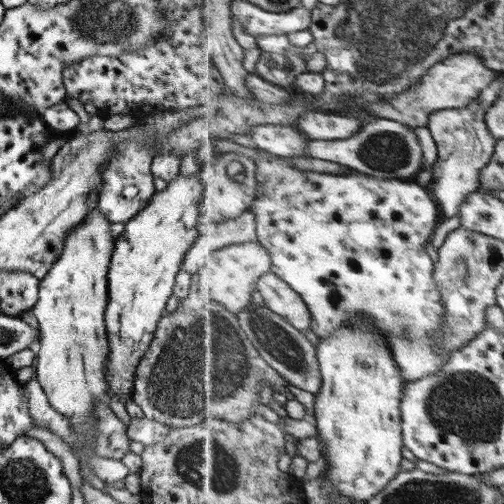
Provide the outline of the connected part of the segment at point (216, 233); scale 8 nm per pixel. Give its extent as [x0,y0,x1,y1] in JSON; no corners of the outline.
[196,207,259,251]

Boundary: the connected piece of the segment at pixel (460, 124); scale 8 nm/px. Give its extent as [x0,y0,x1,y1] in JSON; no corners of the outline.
[430,99,499,218]

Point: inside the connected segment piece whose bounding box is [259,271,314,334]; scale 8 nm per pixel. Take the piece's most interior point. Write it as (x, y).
(279, 295)

